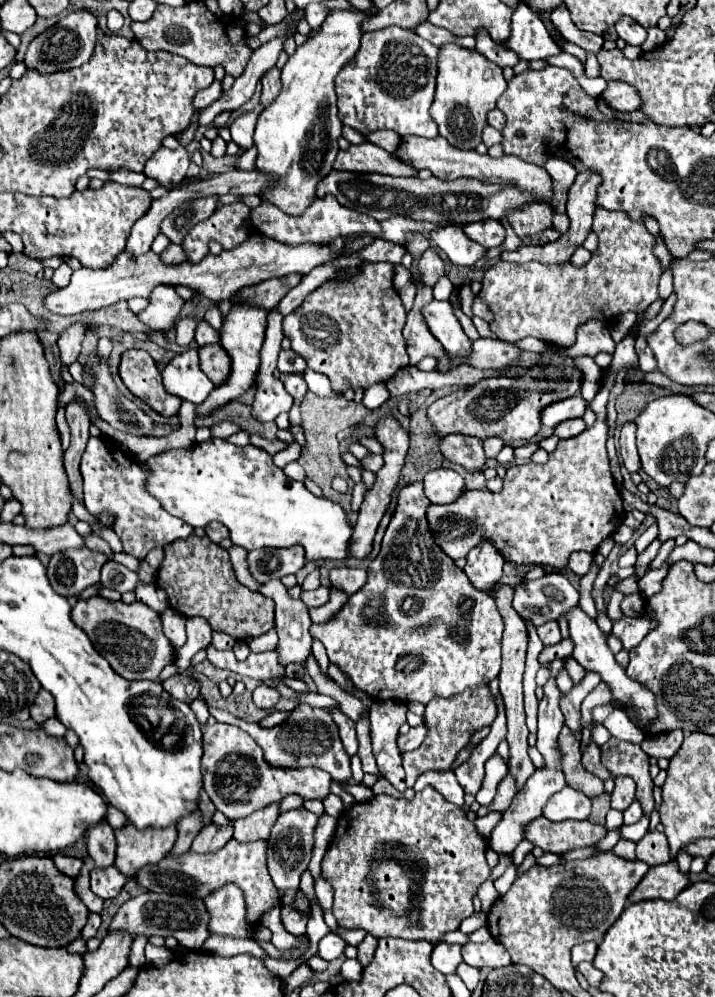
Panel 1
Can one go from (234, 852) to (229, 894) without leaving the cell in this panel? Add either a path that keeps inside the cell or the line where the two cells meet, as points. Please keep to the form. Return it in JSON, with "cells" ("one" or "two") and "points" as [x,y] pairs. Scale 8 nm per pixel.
{"cells":"two","points":[[204,900],[212,891],[222,887],[222,885],[235,883],[244,892],[245,902],[247,903],[247,920],[249,926],[253,926],[254,929]]}

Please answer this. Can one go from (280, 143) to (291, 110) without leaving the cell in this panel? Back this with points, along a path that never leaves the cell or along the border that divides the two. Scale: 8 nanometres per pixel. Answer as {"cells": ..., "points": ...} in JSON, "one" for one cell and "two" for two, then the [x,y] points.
{"cells":"one","points":[[284,126]]}

